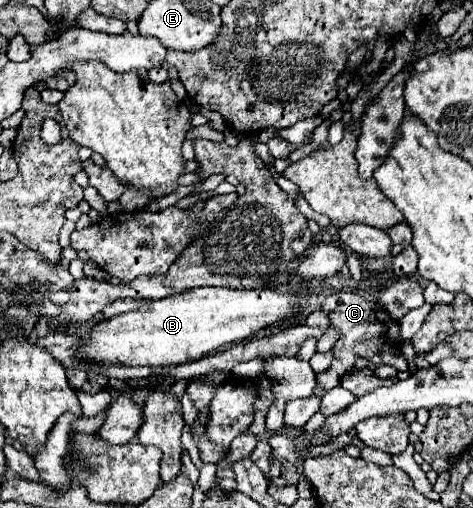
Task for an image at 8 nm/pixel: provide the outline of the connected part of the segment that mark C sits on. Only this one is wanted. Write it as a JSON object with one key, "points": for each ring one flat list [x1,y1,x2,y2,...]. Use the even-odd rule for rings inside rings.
{"points":[[340,290,340,292,332,292,330,296,326,296,326,302,322,304,322,312,330,318,330,328,336,328,340,332,340,338,338,342,334,344,332,348,332,364,326,372,320,374,320,380,318,380,318,386,324,388,324,390,332,390,338,386,338,380,342,374,346,374,348,370,354,368,354,362,358,358,364,358,372,364,388,364,388,366,394,366,396,370,408,370,408,362,404,358,404,354,400,352,402,348,402,338,400,338,400,322,394,320,378,302,378,292,376,290]]}

